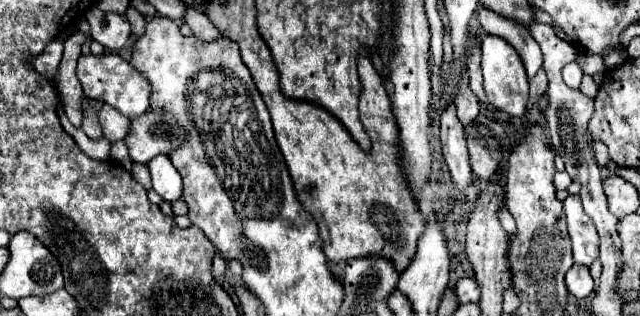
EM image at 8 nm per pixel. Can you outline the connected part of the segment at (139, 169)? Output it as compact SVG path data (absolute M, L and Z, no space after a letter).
M133 164L133 166L131 166L131 174L133 174L133 178L135 178L139 184L143 184L145 190L151 190L151 176L147 174L147 166L143 166L143 164Z

